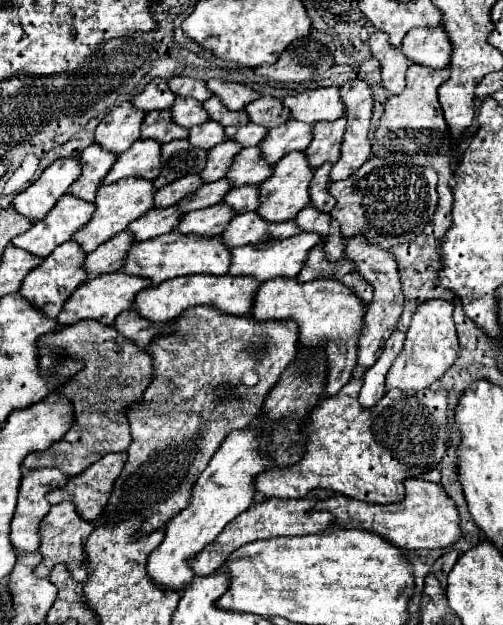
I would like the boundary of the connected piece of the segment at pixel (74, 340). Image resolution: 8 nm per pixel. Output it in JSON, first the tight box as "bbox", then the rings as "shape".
{"bbox":[22,321,152,477],"shape":[[[82,321],[74,325],[62,325],[56,331],[46,333],[38,343],[38,367],[44,377],[52,377],[64,359],[82,361],[82,369],[64,381],[52,393],[66,397],[74,407],[70,431],[46,451],[30,453],[22,467],[42,469],[56,467],[74,477],[102,459],[106,453],[124,453],[130,445],[128,421],[124,417],[126,401],[138,401],[152,377],[152,359],[148,351],[140,351],[130,339],[122,337],[114,327],[106,327],[96,321]]]}

